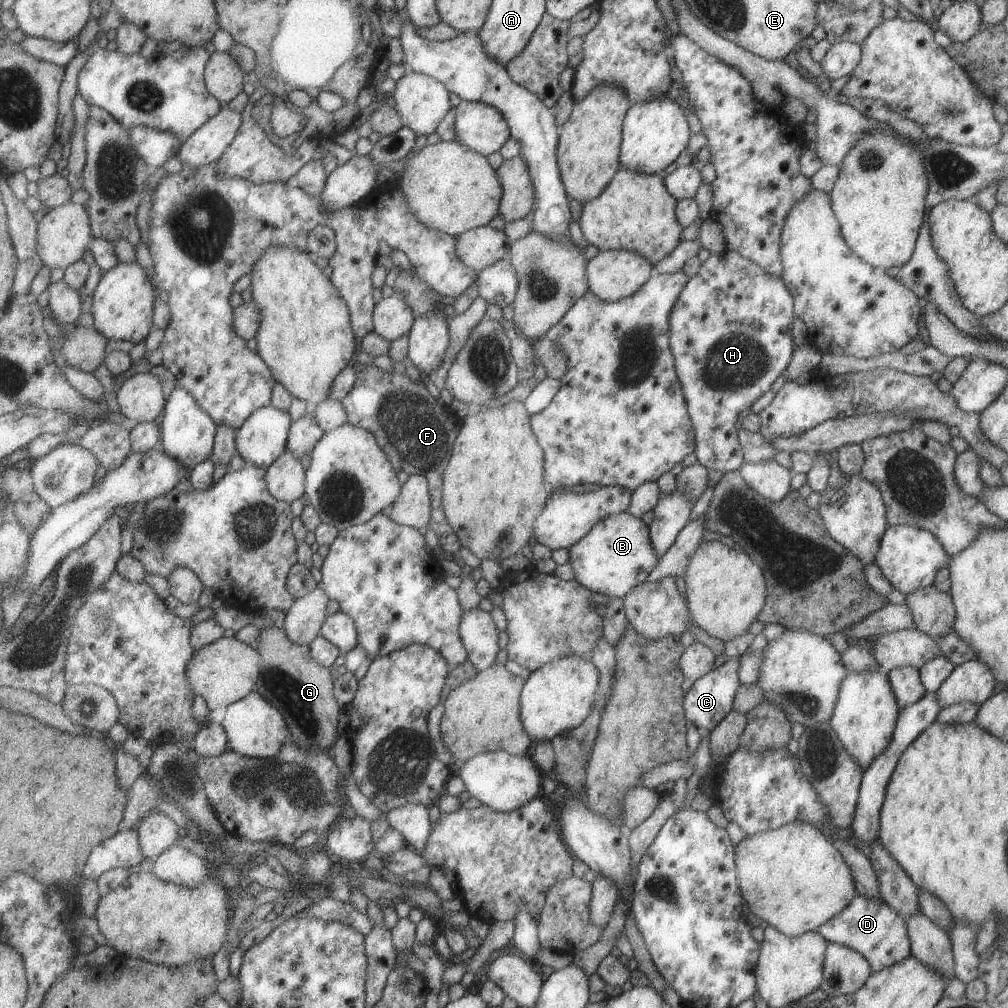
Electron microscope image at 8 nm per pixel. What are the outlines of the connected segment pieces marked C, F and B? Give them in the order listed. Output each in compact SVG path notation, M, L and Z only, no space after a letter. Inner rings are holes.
M730 657L718 668L713 668L701 678L694 680L691 688L684 692L682 707L687 725L693 725L699 731L710 731L729 711L732 710L732 702L738 681L738 658Z
M355 362L355 366L358 370L355 390L342 400L346 406L348 422L370 430L377 436L381 448L385 449L397 472L403 470L409 475L421 475L428 479L432 519L427 529L435 532L444 552L456 557L463 545L444 515L443 474L452 455L453 443L460 432L460 418L449 410L449 406L439 406L425 388L417 386L417 382L413 382L406 374L387 373L374 364L370 366Z
M626 510L598 520L585 536L568 548L567 563L574 579L591 592L600 592L610 598L623 598L635 585L646 582L647 574L659 558L648 536L648 526Z

